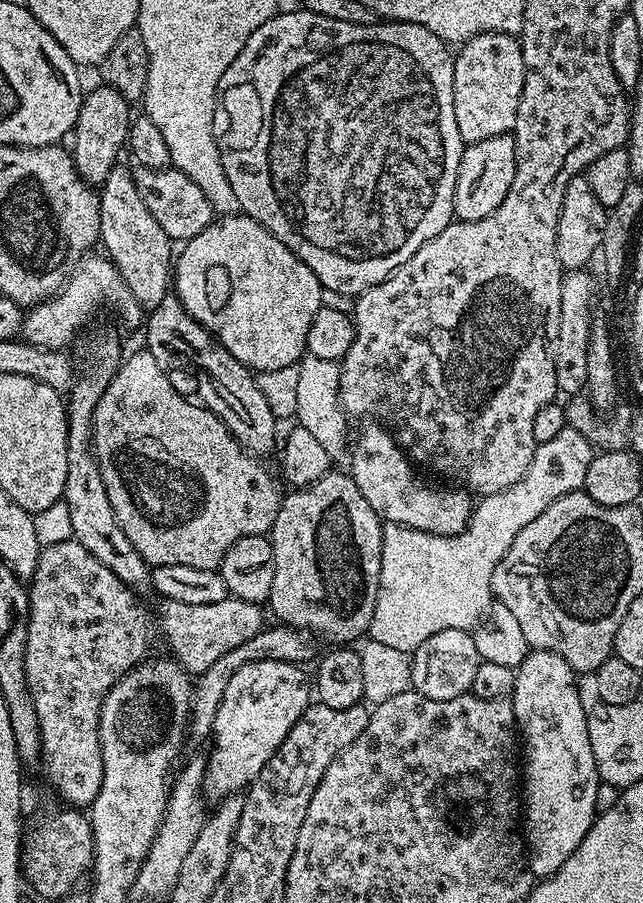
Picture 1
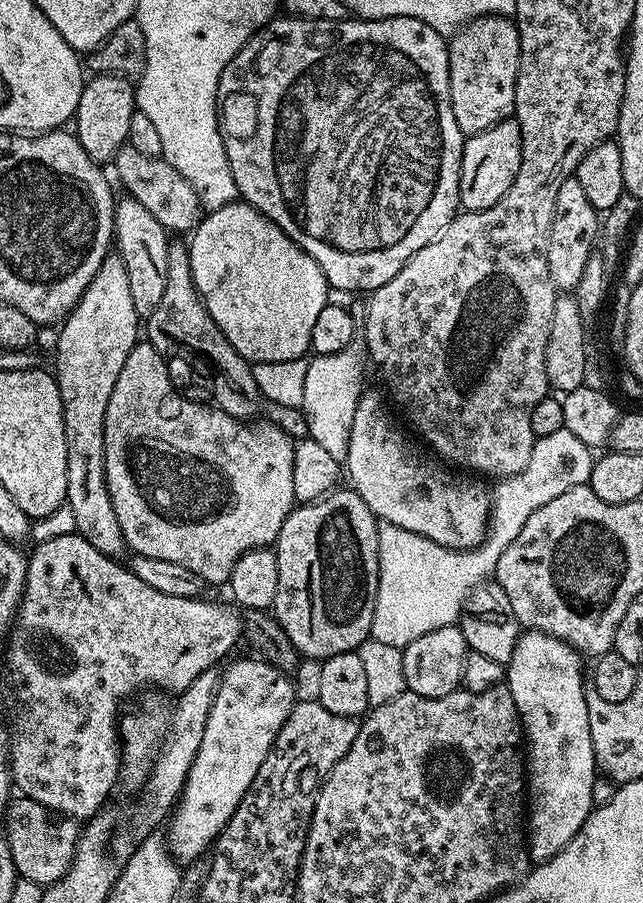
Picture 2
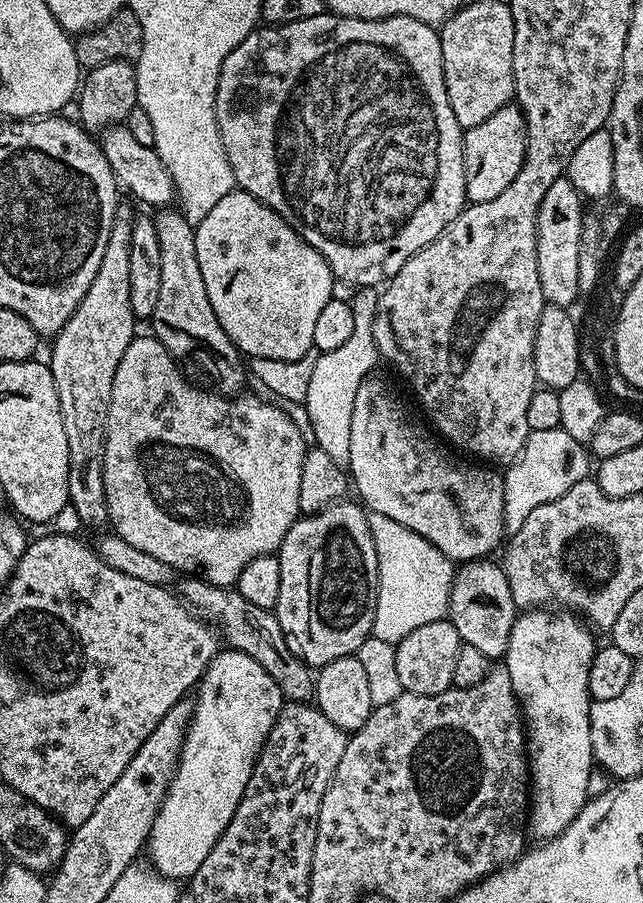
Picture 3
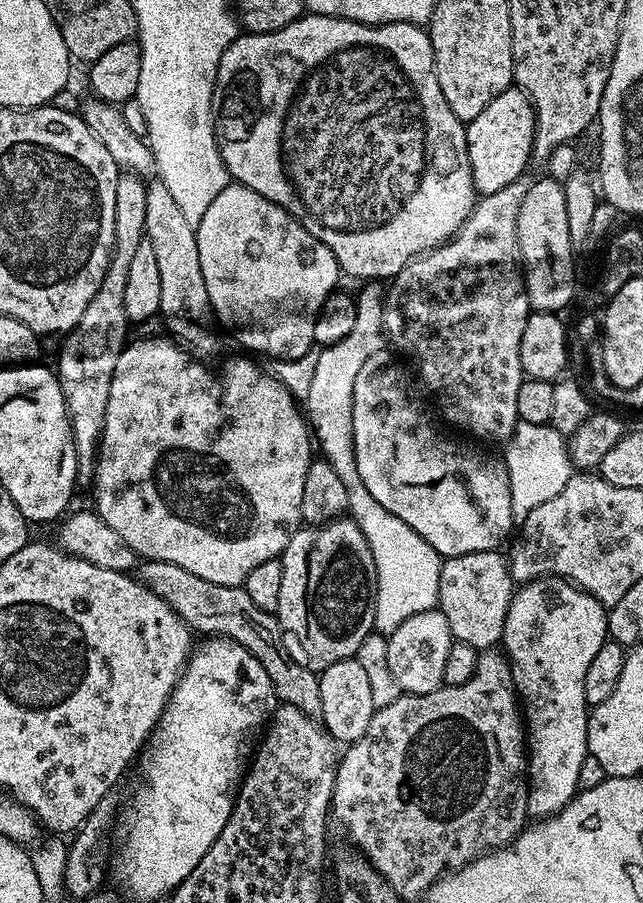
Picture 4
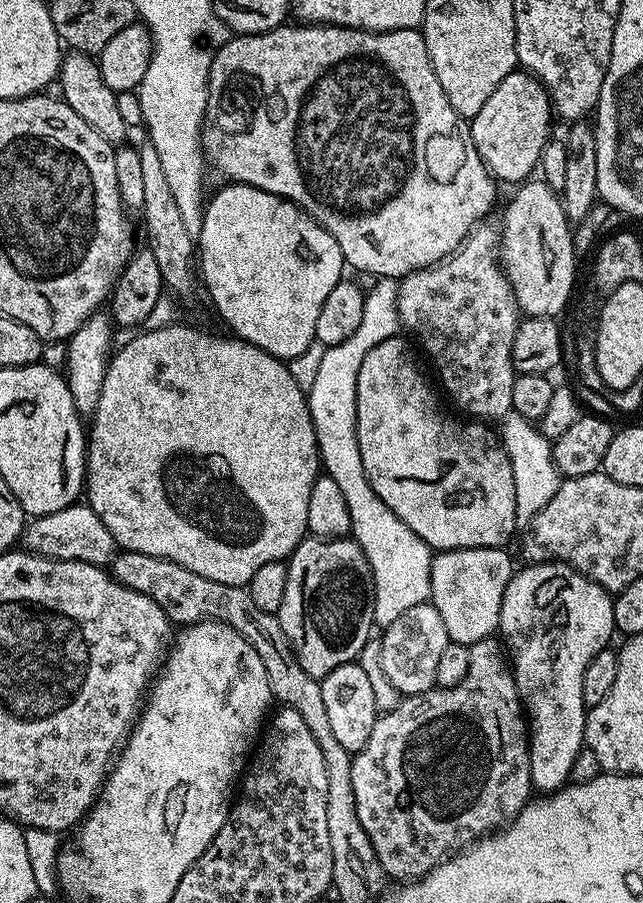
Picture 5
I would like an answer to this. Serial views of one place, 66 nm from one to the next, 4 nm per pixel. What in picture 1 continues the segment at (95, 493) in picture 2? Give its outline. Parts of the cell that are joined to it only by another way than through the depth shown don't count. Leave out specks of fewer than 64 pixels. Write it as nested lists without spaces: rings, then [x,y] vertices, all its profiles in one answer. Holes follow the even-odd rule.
[[[96,340],[78,360],[76,379],[66,393],[66,411],[68,413],[68,433],[66,434],[66,486],[63,503],[68,503],[68,524],[72,527],[71,539],[86,546],[102,566],[106,566],[123,584],[133,590],[147,585],[150,580],[150,566],[138,554],[134,542],[126,538],[126,530],[118,522],[114,514],[114,506],[110,506],[110,494],[106,494],[106,484],[100,473],[99,459],[92,447],[92,423],[94,413],[102,394],[106,394],[106,386],[114,378],[120,368],[120,344],[116,340]]]

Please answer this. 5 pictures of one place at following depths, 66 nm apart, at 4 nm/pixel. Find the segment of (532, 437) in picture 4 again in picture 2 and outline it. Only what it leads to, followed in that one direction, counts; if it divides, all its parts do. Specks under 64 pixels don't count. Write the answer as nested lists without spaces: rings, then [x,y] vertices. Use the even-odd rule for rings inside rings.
[[[562,427],[554,430],[554,434],[546,434],[539,437],[532,445],[530,462],[518,474],[503,477],[500,484],[494,488],[492,496],[492,514],[488,521],[488,535],[484,537],[484,543],[471,549],[472,572],[476,576],[484,576],[495,573],[498,558],[518,538],[518,533],[522,531],[522,526],[526,526],[530,514],[538,510],[538,506],[546,506],[546,502],[551,502],[553,498],[558,498],[558,494],[566,494],[579,484],[587,484],[592,465],[594,463],[593,449],[589,448],[581,438],[575,437],[570,430]]]

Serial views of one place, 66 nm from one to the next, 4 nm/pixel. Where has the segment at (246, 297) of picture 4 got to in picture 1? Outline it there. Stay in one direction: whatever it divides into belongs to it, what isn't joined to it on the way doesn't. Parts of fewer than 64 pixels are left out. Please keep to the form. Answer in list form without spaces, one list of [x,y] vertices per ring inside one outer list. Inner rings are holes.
[[[224,214],[213,219],[212,224],[206,226],[206,230],[202,230],[202,234],[198,234],[193,240],[187,241],[181,248],[184,249],[181,252],[179,249],[174,260],[175,295],[180,297],[184,309],[202,327],[207,328],[222,346],[226,346],[226,350],[230,350],[230,354],[234,354],[234,358],[238,358],[238,362],[242,362],[249,370],[257,374],[281,369],[282,366],[290,366],[297,363],[305,355],[308,347],[308,335],[310,334],[310,322],[314,322],[314,314],[322,307],[322,300],[320,300],[322,289],[314,270],[310,270],[310,266],[306,266],[306,262],[299,260],[285,244],[278,242],[278,238],[274,238],[274,234],[270,234],[270,230],[266,230],[266,226],[262,226],[254,218],[243,214]]]

